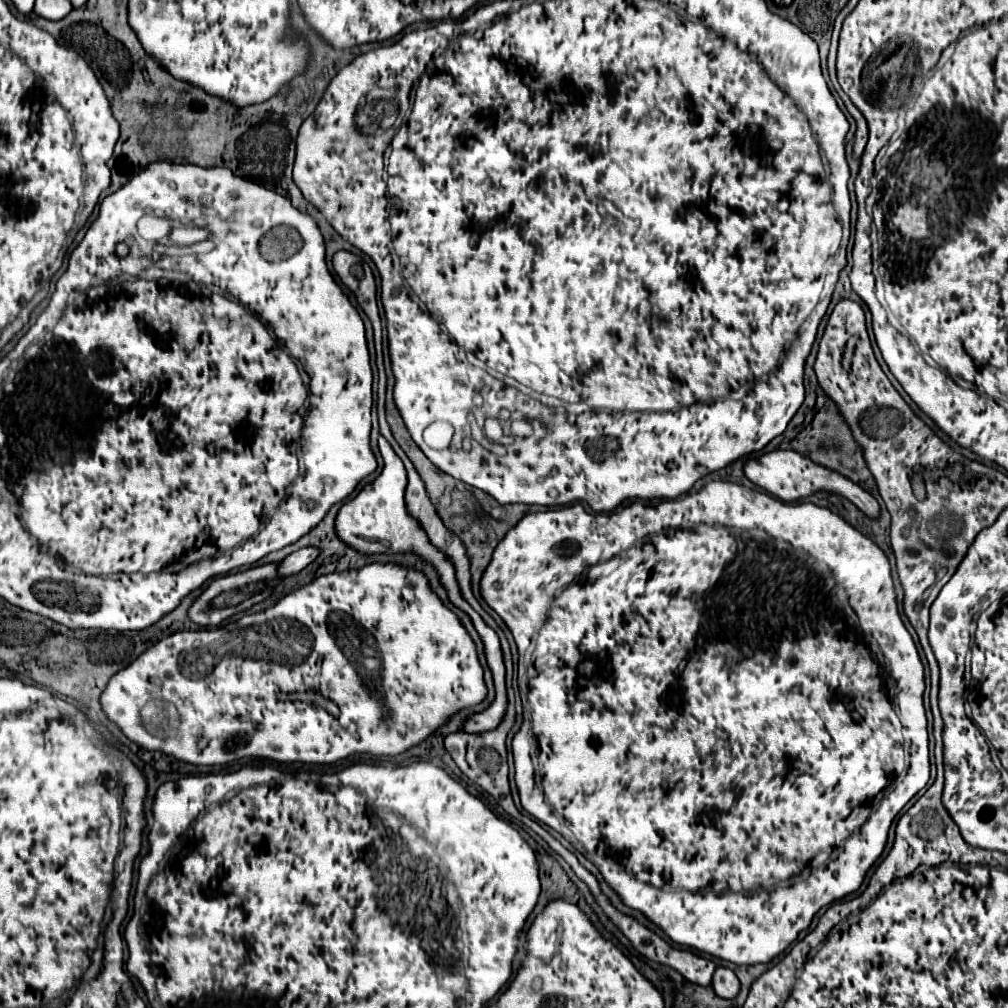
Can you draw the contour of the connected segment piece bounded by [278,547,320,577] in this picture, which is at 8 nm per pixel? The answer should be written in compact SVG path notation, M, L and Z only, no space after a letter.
M318 547L298 549L298 551L294 551L292 555L288 555L284 561L278 563L278 573L282 573L282 577L294 575L294 573L302 571L306 565L310 565L318 555L320 555L320 549L318 549Z

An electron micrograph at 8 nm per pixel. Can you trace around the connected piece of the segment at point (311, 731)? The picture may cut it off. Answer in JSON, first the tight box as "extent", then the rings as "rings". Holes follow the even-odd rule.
{"extent":[100,563,488,765],"rings":[[[370,563],[360,569],[348,569],[348,571],[340,571],[340,573],[322,575],[322,577],[314,579],[312,583],[302,585],[296,591],[290,591],[270,609],[246,615],[246,625],[244,625],[244,621],[236,619],[234,625],[226,623],[224,627],[216,627],[216,629],[178,631],[178,633],[158,641],[156,645],[146,649],[146,653],[142,653],[134,663],[130,663],[126,669],[118,671],[110,679],[106,691],[100,697],[100,703],[102,703],[102,709],[106,711],[108,719],[114,721],[124,731],[124,735],[128,739],[136,741],[140,747],[144,747],[148,751],[150,749],[164,751],[166,755],[172,755],[186,763],[224,765],[224,763],[240,761],[244,757],[254,757],[254,759],[272,759],[278,763],[296,763],[298,761],[298,763],[326,765],[326,763],[336,763],[340,759],[346,759],[352,753],[370,753],[376,757],[396,757],[396,755],[420,745],[422,741],[426,741],[436,729],[440,729],[444,723],[448,723],[464,707],[482,703],[486,699],[486,695],[488,695],[488,689],[484,683],[484,669],[478,661],[476,645],[474,645],[472,637],[468,635],[468,631],[464,629],[464,625],[460,623],[458,615],[452,613],[440,601],[440,597],[432,591],[428,577],[422,571],[404,567],[400,563]],[[314,693],[330,699],[340,711],[338,717],[332,717],[324,707],[320,707],[314,701]],[[152,699],[168,701],[178,709],[180,725],[178,725],[178,731],[174,737],[166,737],[166,739],[154,737],[142,725],[140,713],[146,707],[146,703]]]}

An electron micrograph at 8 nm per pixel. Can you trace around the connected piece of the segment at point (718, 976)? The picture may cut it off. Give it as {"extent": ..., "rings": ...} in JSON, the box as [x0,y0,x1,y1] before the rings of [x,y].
{"extent":[712,967,740,999],"rings":[[[718,967],[714,971],[714,977],[712,977],[712,987],[714,987],[714,991],[716,991],[718,997],[722,997],[722,999],[734,999],[738,995],[740,981],[734,975],[734,971],[730,971],[728,967]]]}

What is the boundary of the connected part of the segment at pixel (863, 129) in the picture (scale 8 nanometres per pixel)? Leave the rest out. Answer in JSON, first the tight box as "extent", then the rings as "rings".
{"extent":[842,95,868,157],"rings":[[[842,95],[842,101],[844,101],[844,105],[846,105],[846,109],[848,109],[848,113],[854,117],[854,121],[856,121],[856,141],[854,141],[854,157],[860,157],[862,155],[862,151],[864,151],[864,147],[866,147],[866,141],[868,141],[868,125],[866,125],[866,119],[864,119],[864,115],[854,107],[854,103],[846,97],[846,95]]]}

